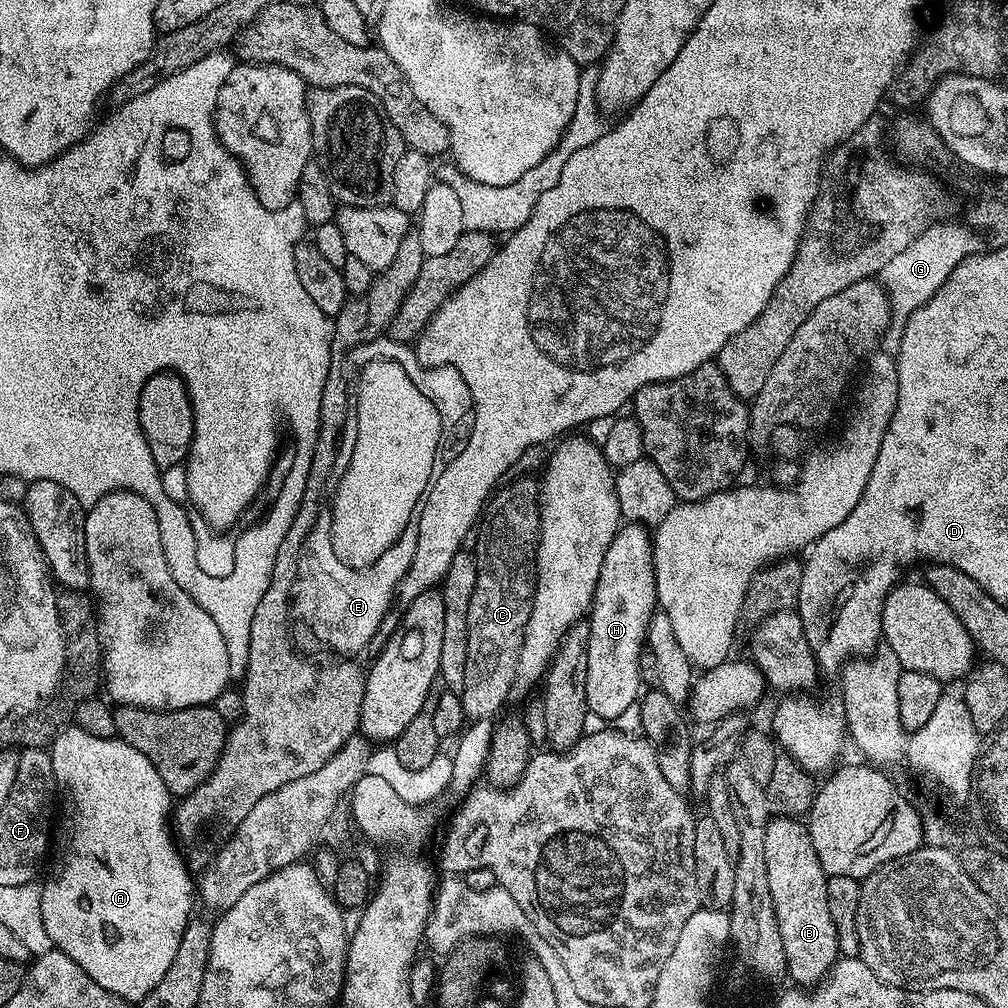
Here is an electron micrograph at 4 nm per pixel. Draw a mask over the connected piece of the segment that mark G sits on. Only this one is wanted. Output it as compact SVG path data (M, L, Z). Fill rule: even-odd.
M937 222L931 224L923 234L914 238L902 254L894 254L890 262L880 271L879 281L884 285L888 301L892 307L892 322L888 325L882 337L882 351L890 357L895 358L902 342L902 330L906 322L916 310L930 298L954 274L954 270L964 261L967 256L973 255L981 247L982 240L971 228L960 224L948 224L949 222Z

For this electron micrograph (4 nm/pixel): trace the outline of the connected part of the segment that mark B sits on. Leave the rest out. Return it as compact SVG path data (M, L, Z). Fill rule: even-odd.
M794 816L769 819L764 831L764 857L766 878L770 878L770 898L774 902L774 914L778 918L778 934L782 934L782 946L788 959L787 975L793 976L800 986L819 985L838 959L840 939L836 937L834 918L830 918L830 902L826 898L828 876L814 850L807 823Z

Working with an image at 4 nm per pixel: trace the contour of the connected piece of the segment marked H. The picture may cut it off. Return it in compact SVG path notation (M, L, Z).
M625 523L610 542L606 558L602 558L602 570L586 624L586 631L590 633L586 698L591 715L612 722L641 699L640 655L643 652L645 655L648 627L657 611L652 536L647 527Z

